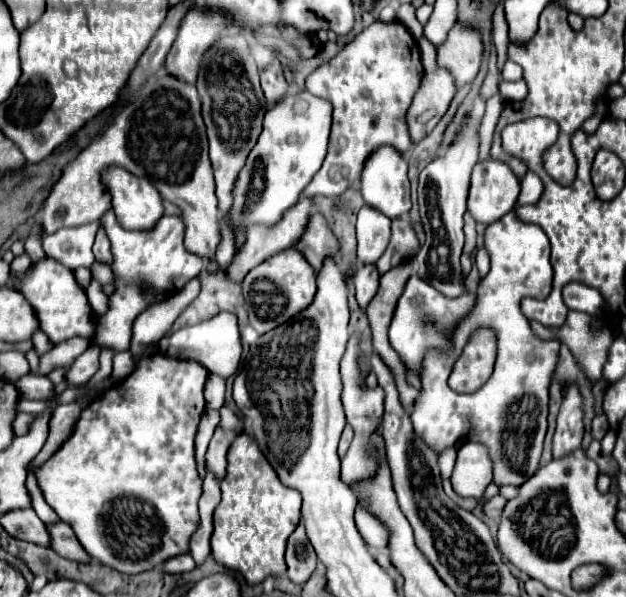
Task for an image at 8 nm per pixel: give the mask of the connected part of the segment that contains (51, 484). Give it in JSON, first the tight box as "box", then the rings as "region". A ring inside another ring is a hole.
{"box":[36,352,208,574],"region":[[[160,352],[142,358],[138,362],[136,370],[130,376],[126,376],[120,384],[114,384],[114,386],[106,388],[104,392],[100,392],[94,398],[94,402],[90,402],[82,410],[82,414],[80,414],[80,418],[74,426],[72,436],[52,454],[52,458],[44,466],[40,466],[36,470],[38,484],[44,492],[46,502],[54,508],[54,512],[60,516],[60,520],[64,520],[72,526],[72,530],[76,532],[84,550],[90,556],[102,560],[102,564],[106,564],[114,570],[120,570],[120,572],[136,574],[136,572],[142,572],[142,570],[152,570],[152,568],[160,566],[162,562],[166,562],[172,556],[190,552],[190,538],[198,530],[198,522],[200,522],[198,498],[202,496],[202,478],[198,476],[196,462],[194,462],[194,436],[196,436],[196,426],[200,422],[200,416],[204,412],[204,394],[202,394],[202,390],[204,390],[206,376],[208,376],[206,368],[196,360],[178,360],[178,358],[170,358],[166,354],[160,354]]]}

